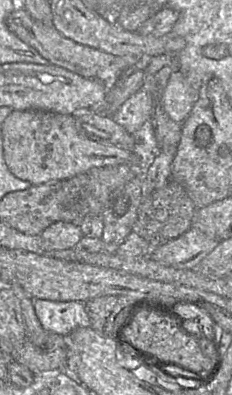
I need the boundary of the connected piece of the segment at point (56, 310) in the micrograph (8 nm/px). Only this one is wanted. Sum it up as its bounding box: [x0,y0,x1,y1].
[33,299,90,335]

